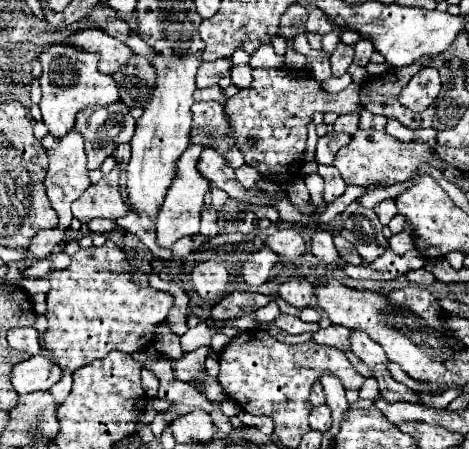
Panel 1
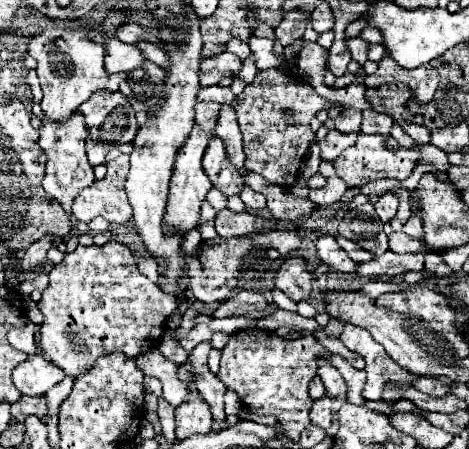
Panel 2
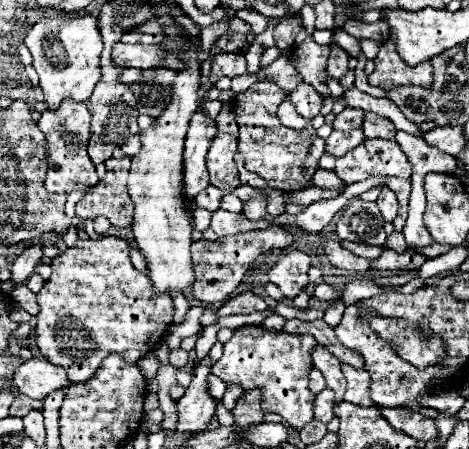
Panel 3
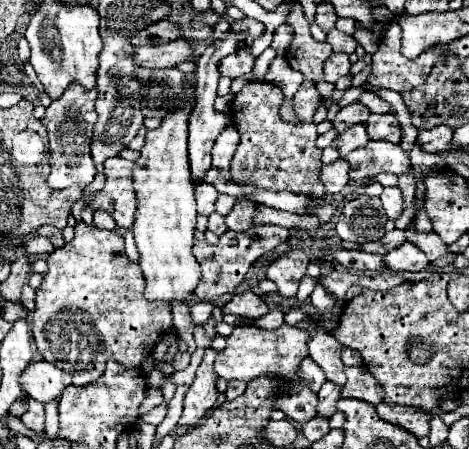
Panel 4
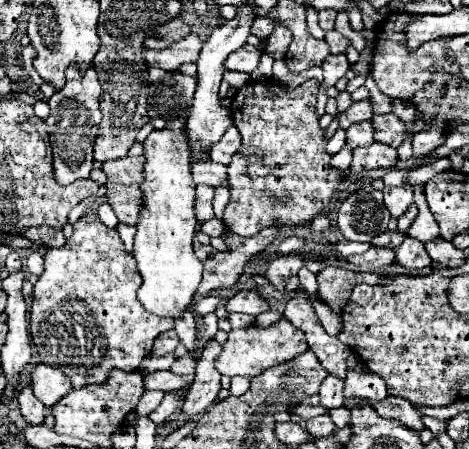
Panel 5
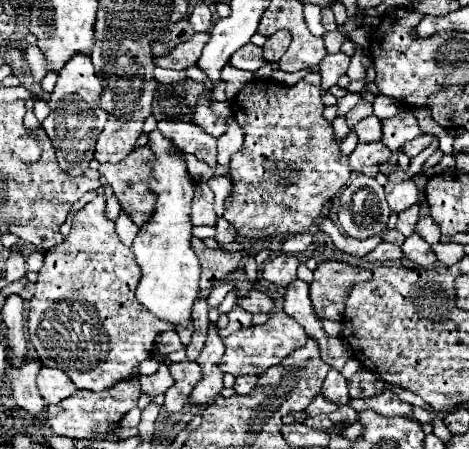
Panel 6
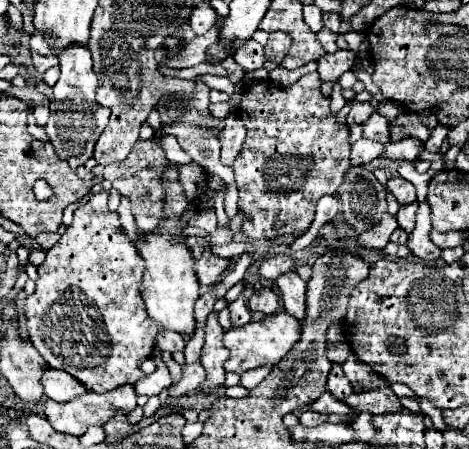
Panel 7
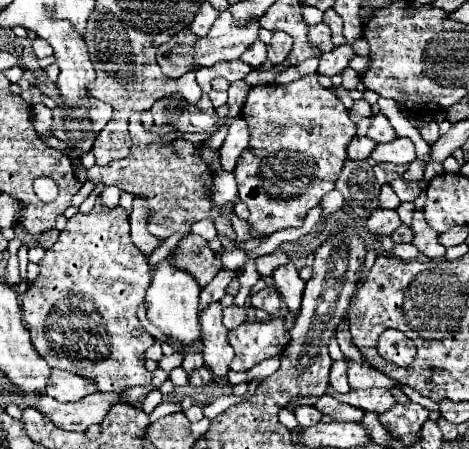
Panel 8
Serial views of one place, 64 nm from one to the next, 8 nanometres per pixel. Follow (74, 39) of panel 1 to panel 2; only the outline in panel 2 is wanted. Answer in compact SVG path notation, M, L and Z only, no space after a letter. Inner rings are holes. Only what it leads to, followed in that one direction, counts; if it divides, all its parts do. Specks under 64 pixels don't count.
M90 30L88 36L96 40L98 44L104 46L106 56L104 56L104 70L108 74L116 72L130 72L134 68L140 68L142 62L146 60L142 52L136 48L136 44L124 44L114 36L104 36L102 30Z

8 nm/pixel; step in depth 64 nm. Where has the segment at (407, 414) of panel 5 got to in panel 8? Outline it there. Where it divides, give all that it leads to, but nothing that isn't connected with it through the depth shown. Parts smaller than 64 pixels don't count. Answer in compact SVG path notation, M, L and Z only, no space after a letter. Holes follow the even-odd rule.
M332 388L326 390L326 394L332 394L336 396L340 402L346 402L354 408L360 408L360 410L370 410L370 412L376 412L376 414L382 414L386 412L388 408L392 408L392 404L396 404L394 396L390 394L390 390L386 388L368 388L368 390L352 390L348 394L338 394L334 392Z

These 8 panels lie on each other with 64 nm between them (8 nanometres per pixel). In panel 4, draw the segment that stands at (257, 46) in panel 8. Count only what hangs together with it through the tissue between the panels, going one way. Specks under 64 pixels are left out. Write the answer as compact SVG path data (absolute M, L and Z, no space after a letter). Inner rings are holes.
M240 46L236 52L220 60L220 76L228 76L228 78L244 76L252 72L252 68L254 68L254 58L250 54L250 46Z

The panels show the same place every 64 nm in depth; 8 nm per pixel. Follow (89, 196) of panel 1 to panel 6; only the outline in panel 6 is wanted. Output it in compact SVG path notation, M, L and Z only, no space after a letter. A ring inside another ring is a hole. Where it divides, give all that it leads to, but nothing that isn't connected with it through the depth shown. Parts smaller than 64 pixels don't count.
M142 146L142 148L132 150L124 160L120 160L116 164L100 164L100 168L98 168L100 174L106 178L106 182L110 184L114 196L118 198L118 204L132 218L132 222L136 226L144 226L150 220L150 216L152 216L152 208L154 208L154 200L156 200L154 194L148 188L152 162L154 162L152 150L148 146Z

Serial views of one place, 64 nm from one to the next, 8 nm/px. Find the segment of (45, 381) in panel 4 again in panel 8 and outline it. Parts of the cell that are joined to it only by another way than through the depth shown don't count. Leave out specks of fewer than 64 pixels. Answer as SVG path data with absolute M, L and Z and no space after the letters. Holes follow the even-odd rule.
M52 370L48 376L48 384L44 390L48 396L60 400L60 402L78 402L84 396L96 392L96 386L72 372L66 370Z

